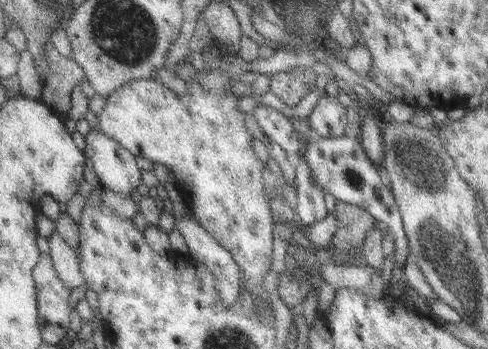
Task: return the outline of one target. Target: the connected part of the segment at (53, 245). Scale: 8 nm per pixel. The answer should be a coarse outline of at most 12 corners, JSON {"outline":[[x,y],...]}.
{"outline":[[56,232],[47,239],[53,269],[70,291],[84,284],[77,252]]}

